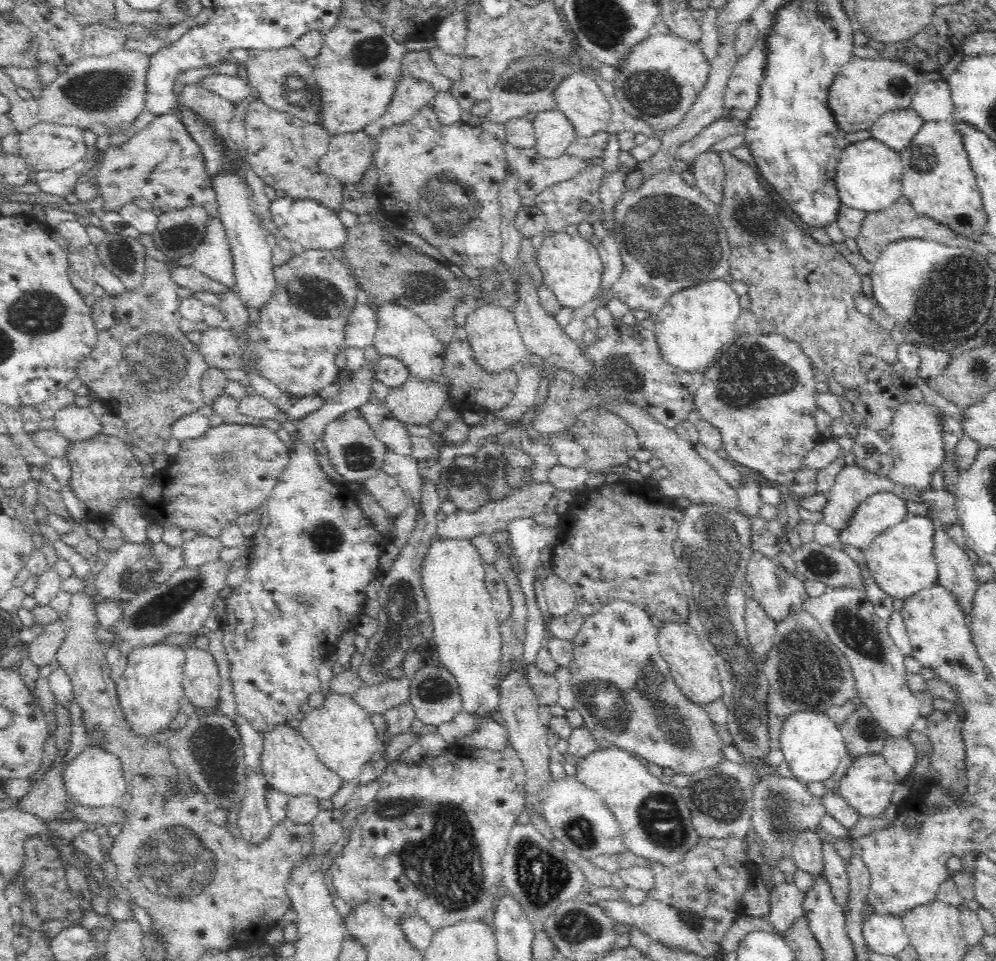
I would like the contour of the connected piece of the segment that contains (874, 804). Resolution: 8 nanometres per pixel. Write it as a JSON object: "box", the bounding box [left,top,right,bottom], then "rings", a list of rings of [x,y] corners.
{"box":[838,754,897,816],"rings":[[[881,754],[857,756],[839,781],[838,794],[854,808],[860,816],[880,816],[890,804],[896,790],[897,778],[888,759]]]}

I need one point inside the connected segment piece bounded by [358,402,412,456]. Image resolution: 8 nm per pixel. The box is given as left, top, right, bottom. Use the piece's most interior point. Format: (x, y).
(388, 429)

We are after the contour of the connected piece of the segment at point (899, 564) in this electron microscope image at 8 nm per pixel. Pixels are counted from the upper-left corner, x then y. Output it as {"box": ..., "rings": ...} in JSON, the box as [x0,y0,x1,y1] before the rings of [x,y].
{"box":[865,513,938,600],"rings":[[[908,513],[902,522],[885,528],[865,550],[866,567],[879,588],[893,599],[906,600],[923,589],[937,584],[938,571],[934,556],[936,523],[929,514]]]}

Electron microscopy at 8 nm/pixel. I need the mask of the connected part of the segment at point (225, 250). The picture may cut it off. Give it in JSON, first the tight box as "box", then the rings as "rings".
{"box":[191,216,236,289],"rings":[[[212,216],[210,224],[208,224],[208,232],[206,232],[201,244],[194,250],[192,257],[194,261],[191,264],[191,267],[198,270],[200,274],[219,282],[228,289],[236,287],[233,255],[230,251],[229,242],[227,241],[225,228],[218,216]]]}

